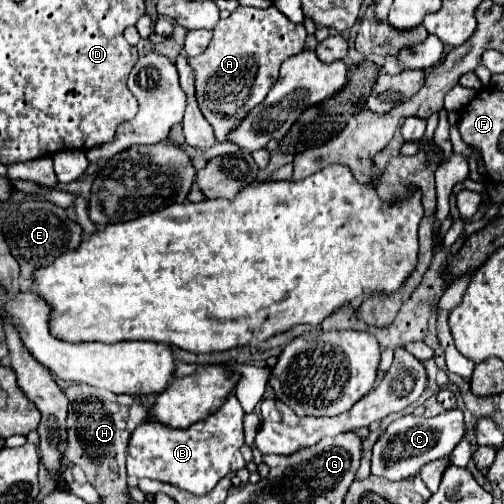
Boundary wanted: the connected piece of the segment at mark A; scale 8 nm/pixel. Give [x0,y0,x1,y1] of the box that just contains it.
[188,7,304,141]

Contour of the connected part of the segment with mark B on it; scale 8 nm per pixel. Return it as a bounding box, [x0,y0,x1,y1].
[126,393,246,495]

